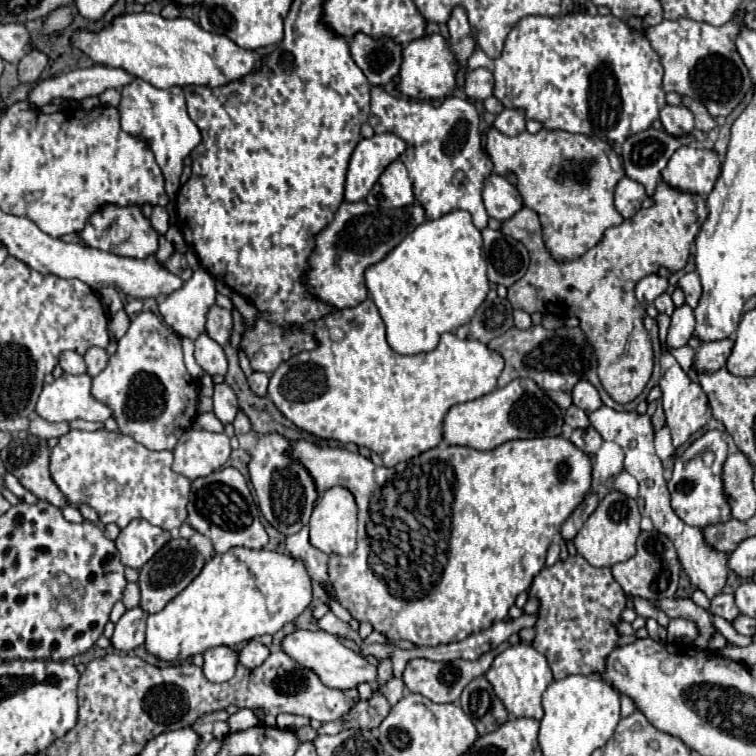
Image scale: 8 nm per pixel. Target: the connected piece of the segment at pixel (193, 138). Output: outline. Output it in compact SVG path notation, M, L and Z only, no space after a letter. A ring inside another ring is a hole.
M133 79L133 83L123 87L121 93L123 93L121 105L119 105L121 129L125 133L145 139L151 145L153 155L165 175L165 191L167 191L169 199L173 201L175 193L179 189L183 159L193 151L193 147L197 147L201 143L201 133L199 133L197 125L191 121L191 117L187 115L183 89L181 87L157 89L143 79Z

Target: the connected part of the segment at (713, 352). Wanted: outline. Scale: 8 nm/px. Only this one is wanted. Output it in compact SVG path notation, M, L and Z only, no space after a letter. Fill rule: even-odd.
M727 337L723 341L707 341L699 347L695 357L695 369L697 371L717 371L725 365L727 357L731 355L731 349L735 345L735 339Z

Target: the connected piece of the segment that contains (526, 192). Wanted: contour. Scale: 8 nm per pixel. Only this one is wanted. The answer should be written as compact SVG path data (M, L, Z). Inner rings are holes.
M491 127L485 151L497 175L507 177L513 173L517 177L523 203L539 215L545 249L555 261L579 259L601 241L605 229L623 223L613 205L615 185L625 175L623 163L613 147L599 137L549 129L541 129L535 135L523 131L517 137L507 137ZM611 161L619 161L617 169Z

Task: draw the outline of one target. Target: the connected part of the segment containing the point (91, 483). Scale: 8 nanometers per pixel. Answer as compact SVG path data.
M69 431L59 439L51 451L51 477L57 487L65 493L71 505L89 505L99 513L101 523L117 523L121 529L133 519L145 519L155 527L175 533L181 523L187 519L187 499L189 499L189 479L171 469L173 453L171 451L151 451L145 445L137 443L133 437L119 431Z

